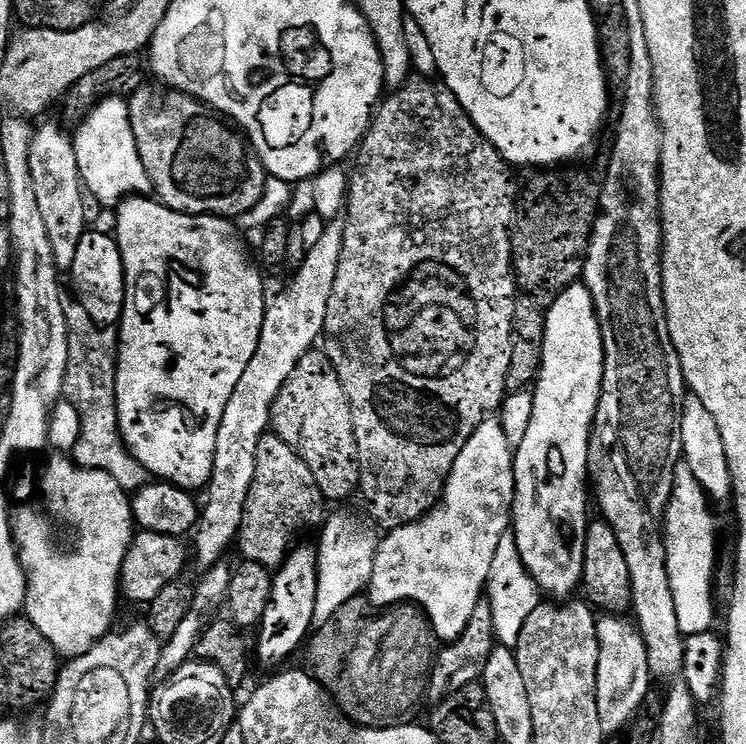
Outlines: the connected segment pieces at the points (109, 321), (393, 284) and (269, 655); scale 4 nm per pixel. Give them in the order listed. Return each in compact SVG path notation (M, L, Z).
M85 231L82 242L78 242L78 254L70 269L72 288L80 299L83 315L89 316L101 328L119 325L124 317L126 302L126 278L120 247L116 245L115 235L104 232Z
M419 74L413 75L396 91L391 93L392 97L385 99L377 107L372 125L368 127L368 133L360 142L358 155L355 157L357 168L356 173L352 172L348 186L346 201L346 223L344 224L344 246L342 258L338 264L338 274L334 278L334 290L330 294L330 306L326 306L326 322L324 323L324 337L322 340L323 351L328 353L330 362L334 370L338 370L338 378L346 390L346 398L350 402L350 410L354 418L354 434L358 442L358 458L360 459L360 487L359 491L364 492L364 500L368 503L368 508L372 511L372 516L384 527L384 530L401 528L403 524L412 524L416 520L427 516L437 504L440 503L444 486L448 482L448 475L454 470L454 462L458 462L458 454L462 454L462 446L470 442L474 430L489 414L496 414L500 411L500 405L504 403L506 389L508 387L508 371L510 370L510 358L512 357L512 323L514 322L514 306L518 296L518 285L516 274L512 271L512 245L510 243L514 231L514 221L518 211L518 188L516 192L516 180L512 177L513 169L507 160L501 156L500 151L491 144L484 135L474 126L474 122L466 114L466 110L458 102L458 98L446 85L439 79L429 78Z
M296 546L289 551L287 558L280 565L275 573L273 582L272 597L269 600L268 609L265 610L264 618L258 625L260 632L260 645L255 645L255 653L257 652L266 660L284 660L296 647L303 645L309 639L310 633L313 631L313 620L315 618L315 603L318 602L319 594L319 575L320 575L320 558L317 555L317 549L300 548Z

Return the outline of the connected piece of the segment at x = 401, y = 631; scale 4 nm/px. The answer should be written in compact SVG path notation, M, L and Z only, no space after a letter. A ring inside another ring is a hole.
M361 594L342 605L332 620L317 627L307 648L311 675L353 722L361 728L393 728L413 723L412 711L419 706L420 699L425 699L432 678L438 641L427 615L419 607L381 606Z

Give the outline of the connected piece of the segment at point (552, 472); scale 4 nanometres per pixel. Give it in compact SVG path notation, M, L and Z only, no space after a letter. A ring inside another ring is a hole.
M583 282L571 284L564 292L556 295L555 300L547 305L544 314L544 349L542 350L542 366L540 374L536 377L534 391L534 418L530 418L530 427L526 430L526 438L514 450L514 474L516 475L516 501L512 503L510 513L510 532L516 542L522 562L526 570L536 580L536 585L540 587L541 593L550 595L552 598L571 597L575 588L581 587L584 579L584 551L586 550L586 534L590 523L588 516L588 500L590 504L590 477L588 475L588 443L592 437L592 424L596 420L596 411L600 401L600 391L604 381L604 335L600 329L600 320L596 317L596 307L594 298L590 290Z

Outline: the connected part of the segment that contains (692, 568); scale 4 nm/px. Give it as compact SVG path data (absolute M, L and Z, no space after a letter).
M687 466L676 470L672 501L664 517L663 538L670 574L670 590L674 594L674 610L678 610L678 626L685 637L713 631L712 575L716 572L716 528L712 525L709 497Z

